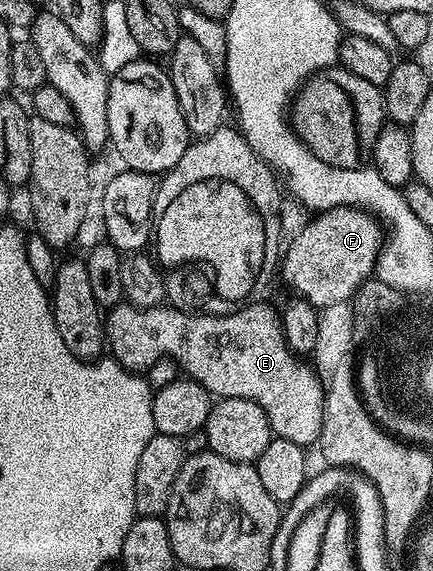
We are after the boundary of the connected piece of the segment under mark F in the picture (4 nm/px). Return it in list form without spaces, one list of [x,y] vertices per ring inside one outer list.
[[[333,207],[330,211],[323,211],[312,216],[313,220],[310,221],[309,224],[306,225],[305,228],[302,229],[301,232],[298,233],[297,236],[294,237],[293,240],[288,243],[283,251],[283,271],[285,267],[285,279],[290,283],[291,286],[294,287],[296,294],[300,296],[302,299],[309,300],[310,303],[313,304],[314,307],[318,309],[322,309],[327,306],[335,305],[336,303],[348,303],[350,300],[354,298],[354,295],[357,294],[357,291],[360,289],[362,283],[365,280],[368,280],[370,276],[374,274],[376,265],[377,265],[377,257],[381,254],[383,248],[383,227],[380,222],[370,212],[359,208],[359,207]]]

